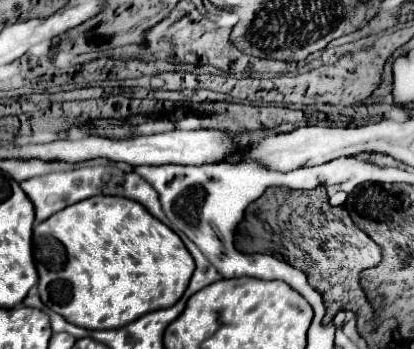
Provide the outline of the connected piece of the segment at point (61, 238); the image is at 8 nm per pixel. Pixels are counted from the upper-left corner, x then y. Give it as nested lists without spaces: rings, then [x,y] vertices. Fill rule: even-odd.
[[[95,195],[73,203],[39,223],[33,231],[33,257],[39,271],[41,301],[69,323],[85,329],[117,329],[137,317],[171,307],[185,293],[195,269],[193,257],[177,233],[125,197]]]

